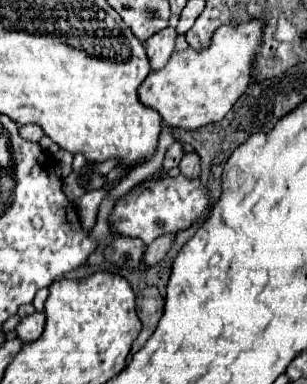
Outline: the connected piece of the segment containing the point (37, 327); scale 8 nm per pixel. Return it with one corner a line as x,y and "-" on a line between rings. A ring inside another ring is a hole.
32,313
32,315
26,315
20,319
16,331
18,331
18,337
24,341
24,343
30,343
32,339
38,339
44,331
44,323
46,323
46,315
44,313

